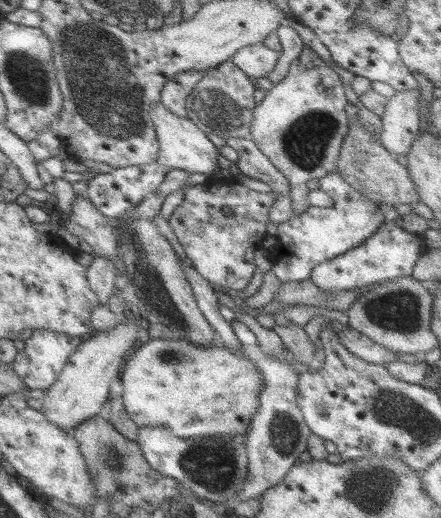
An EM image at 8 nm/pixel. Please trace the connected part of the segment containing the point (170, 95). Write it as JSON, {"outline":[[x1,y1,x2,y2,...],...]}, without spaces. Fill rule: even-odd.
{"outline":[[189,71,167,81,160,90,161,106,165,107,173,116,187,119,184,98,192,92,203,74,205,71]]}

